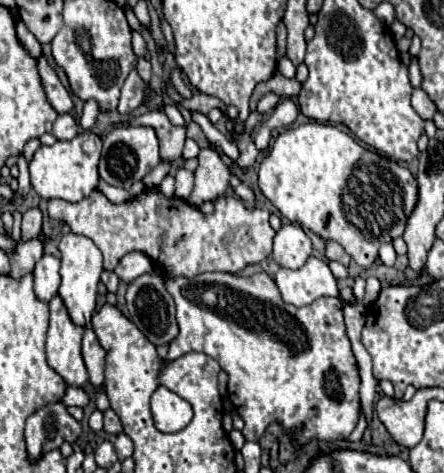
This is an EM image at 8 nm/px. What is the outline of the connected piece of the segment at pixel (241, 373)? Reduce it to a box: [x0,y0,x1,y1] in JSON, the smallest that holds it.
[165,272,359,442]

